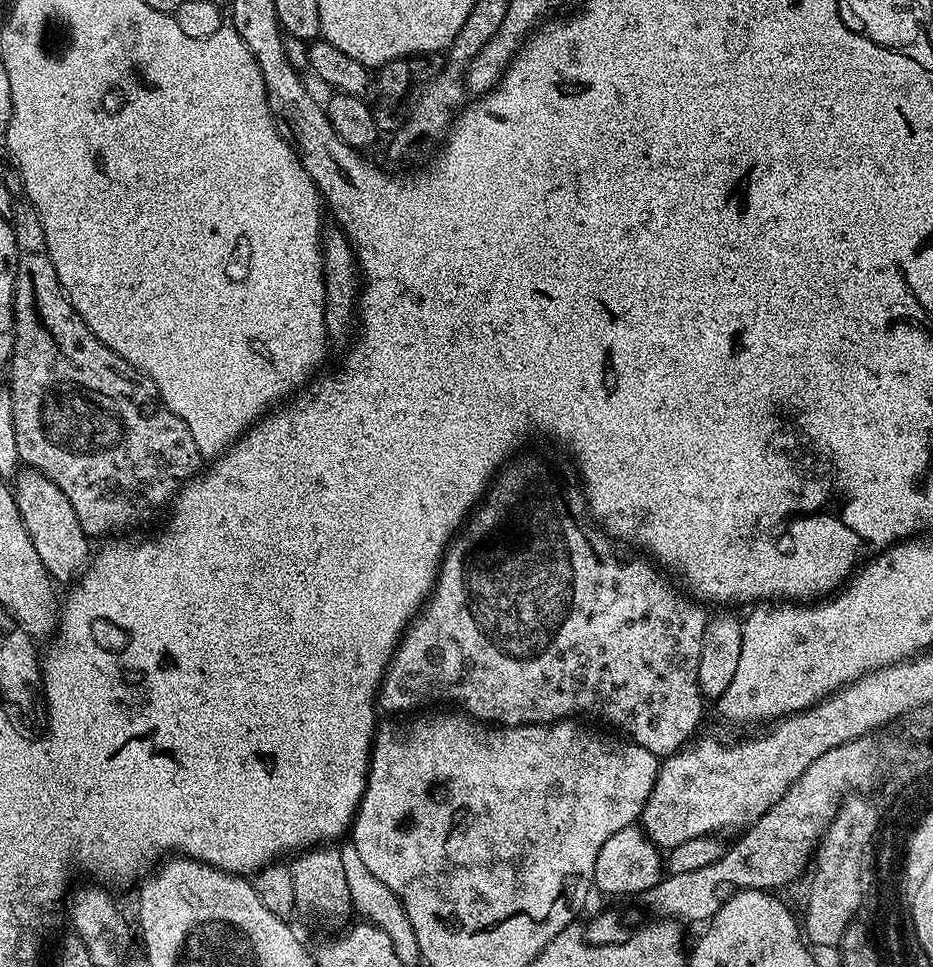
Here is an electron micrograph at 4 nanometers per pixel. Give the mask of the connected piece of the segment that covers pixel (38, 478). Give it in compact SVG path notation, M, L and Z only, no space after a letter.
M27 466L16 473L14 491L26 534L30 534L30 542L34 542L34 550L38 550L38 558L42 558L42 566L48 575L56 582L75 581L90 563L90 537L82 530L82 522L78 522L78 514L74 514L70 498L66 498L66 494L62 494L62 490L58 490L50 478Z

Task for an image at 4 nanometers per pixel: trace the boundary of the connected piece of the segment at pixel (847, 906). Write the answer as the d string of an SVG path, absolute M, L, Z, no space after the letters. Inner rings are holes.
M852 799L824 831L824 837L814 853L812 881L808 884L808 901L804 904L804 920L802 916L802 932L809 945L817 948L823 943L836 940L844 927L844 921L856 908L860 897L858 870L861 869L862 854L869 845L874 824L873 809L864 801Z

